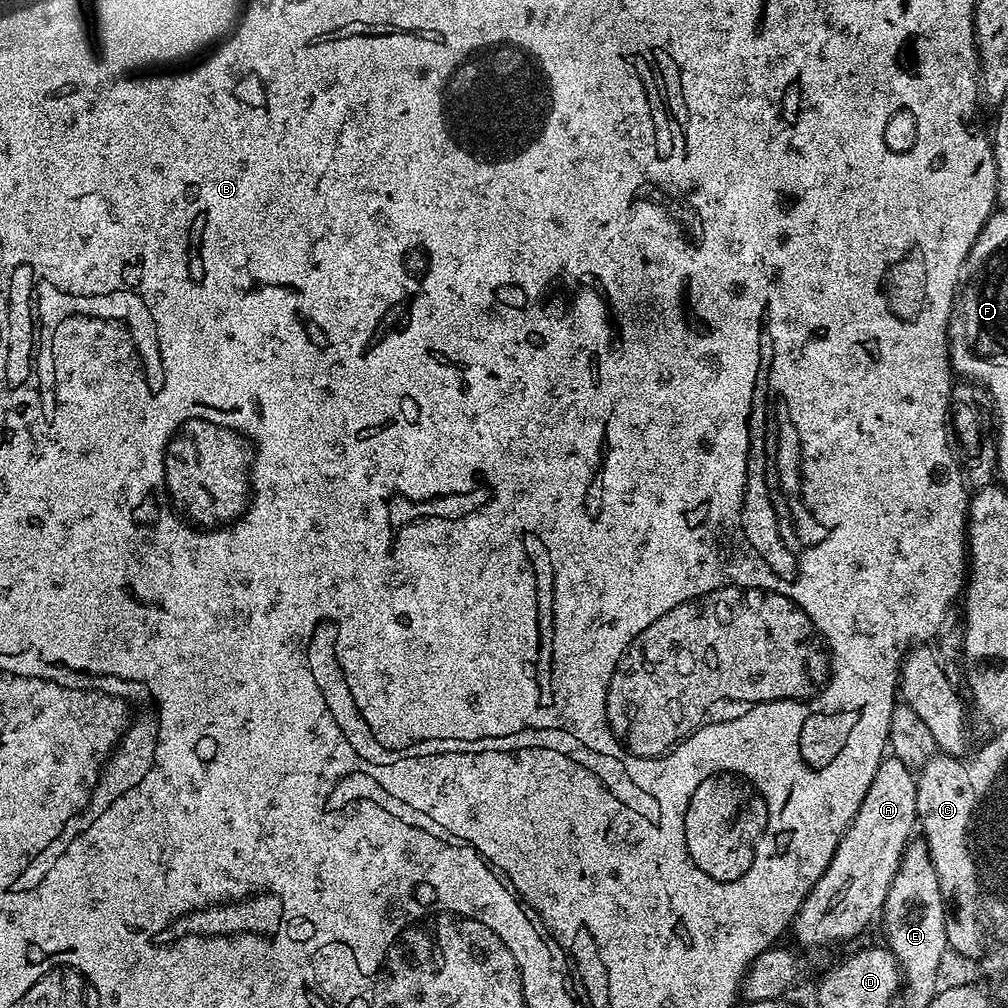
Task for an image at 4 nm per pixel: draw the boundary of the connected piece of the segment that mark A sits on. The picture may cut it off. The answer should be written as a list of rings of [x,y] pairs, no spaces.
[[[893,756],[885,757],[884,761],[879,764],[878,773],[875,774],[869,790],[863,796],[858,814],[848,825],[846,834],[840,837],[830,866],[808,892],[802,906],[799,907],[798,914],[795,915],[790,934],[800,945],[806,948],[818,948],[834,942],[850,940],[875,917],[876,919],[879,917],[883,911],[886,894],[889,893],[890,882],[897,873],[904,850],[913,835],[918,820],[916,812],[917,786],[913,771],[900,759]]]

